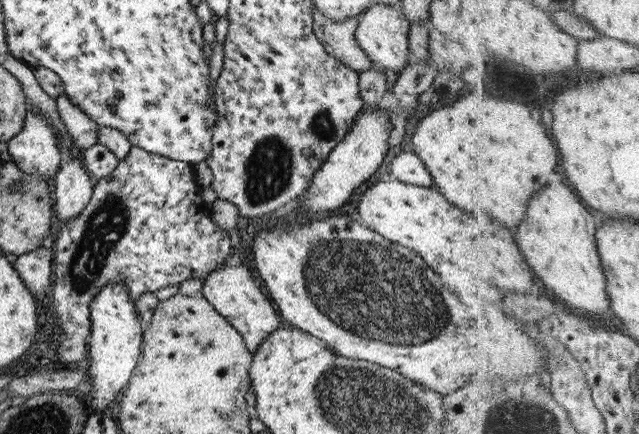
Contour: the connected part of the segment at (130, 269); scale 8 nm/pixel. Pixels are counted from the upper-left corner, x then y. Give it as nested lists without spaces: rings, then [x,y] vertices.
[[[130,147],[114,170],[104,178],[94,181],[92,195],[86,208],[61,226],[54,240],[51,287],[51,308],[54,322],[61,330],[60,343],[56,346],[55,368],[70,367],[84,360],[84,342],[90,330],[89,304],[103,284],[122,279],[128,283],[127,291],[133,301],[143,292],[158,290],[168,284],[184,282],[189,278],[203,281],[228,253],[230,238],[225,231],[208,219],[208,206],[202,201],[202,188],[194,178],[191,163],[155,155],[138,147]]]

